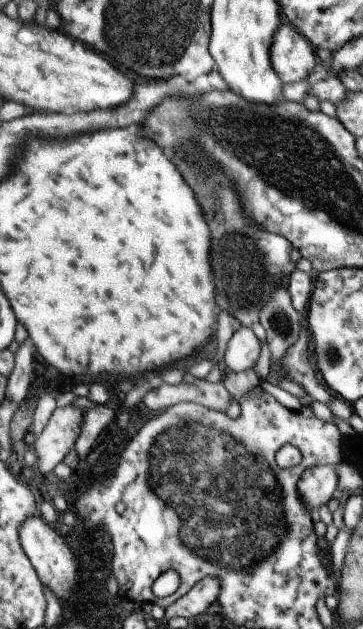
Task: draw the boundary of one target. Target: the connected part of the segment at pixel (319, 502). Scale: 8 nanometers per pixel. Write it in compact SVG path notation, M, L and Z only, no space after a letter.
M321 463L303 473L298 483L298 494L312 515L315 515L333 499L337 485L339 476L336 463Z

